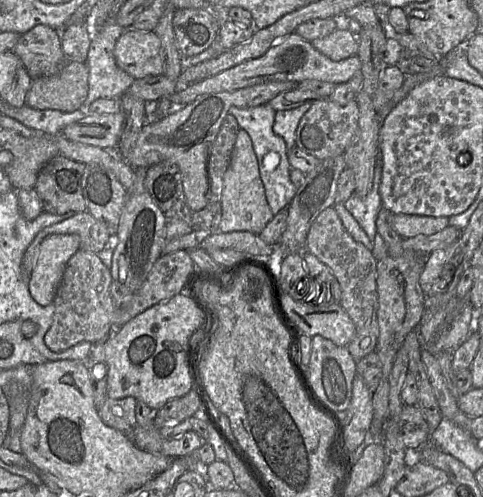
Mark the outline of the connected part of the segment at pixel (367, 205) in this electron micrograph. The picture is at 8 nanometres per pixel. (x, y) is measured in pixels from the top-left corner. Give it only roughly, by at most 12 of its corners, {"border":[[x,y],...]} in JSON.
{"border":[[382,163],[375,167],[373,186],[360,197],[353,193],[344,207],[373,243],[376,219],[384,208],[379,193]]}

